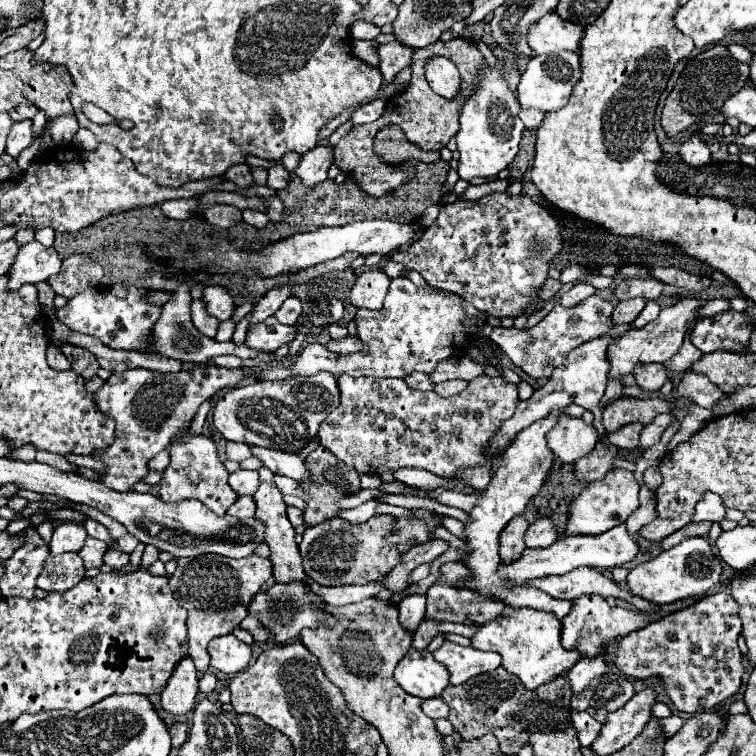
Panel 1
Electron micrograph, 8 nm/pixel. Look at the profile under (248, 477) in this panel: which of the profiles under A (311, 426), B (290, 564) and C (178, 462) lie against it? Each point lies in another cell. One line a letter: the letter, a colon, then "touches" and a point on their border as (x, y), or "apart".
A: apart
B: touches (256, 488)
C: touches (230, 485)

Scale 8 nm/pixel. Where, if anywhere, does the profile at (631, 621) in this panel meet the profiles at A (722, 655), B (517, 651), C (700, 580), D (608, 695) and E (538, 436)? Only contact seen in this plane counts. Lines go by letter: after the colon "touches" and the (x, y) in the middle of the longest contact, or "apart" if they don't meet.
A: touches (662, 616)
B: touches (564, 645)
C: touches (682, 599)
D: apart
E: touches (569, 611)

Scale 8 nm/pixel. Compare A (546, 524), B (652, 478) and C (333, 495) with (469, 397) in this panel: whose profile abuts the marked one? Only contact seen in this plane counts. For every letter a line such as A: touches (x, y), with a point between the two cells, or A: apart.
A: apart
B: apart
C: touches (340, 459)

